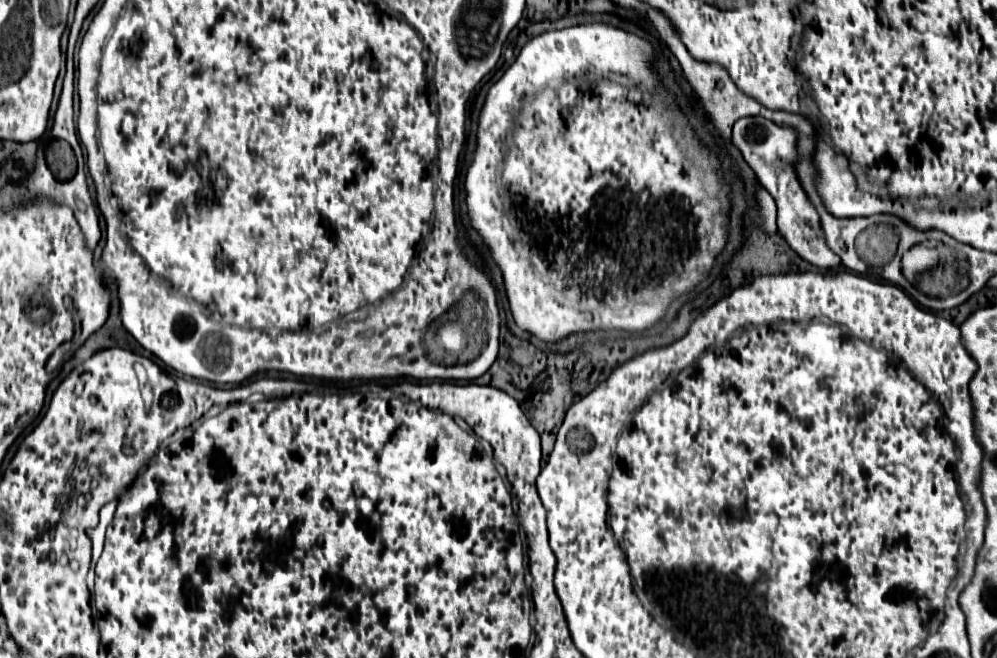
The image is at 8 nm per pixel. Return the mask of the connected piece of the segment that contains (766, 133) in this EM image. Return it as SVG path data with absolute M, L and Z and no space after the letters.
M743 117L733 125L733 145L741 151L747 165L755 171L759 183L773 195L777 203L777 227L787 245L805 261L817 265L819 269L831 269L841 265L841 259L825 245L823 231L819 229L819 217L805 191L801 189L793 163L797 161L795 131L789 127L775 125L763 117Z

